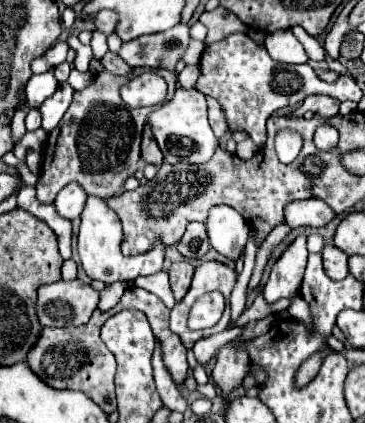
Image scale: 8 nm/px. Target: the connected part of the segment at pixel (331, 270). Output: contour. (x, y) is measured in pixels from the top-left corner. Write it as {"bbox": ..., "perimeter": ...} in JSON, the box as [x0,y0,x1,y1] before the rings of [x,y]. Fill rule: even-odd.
{"bbox":[321,243,349,281],"perimeter":[[[327,243],[321,251],[323,255],[323,267],[325,267],[325,273],[333,279],[333,281],[339,281],[339,279],[345,279],[349,275],[349,267],[347,267],[347,255],[337,249],[335,245]]]}

